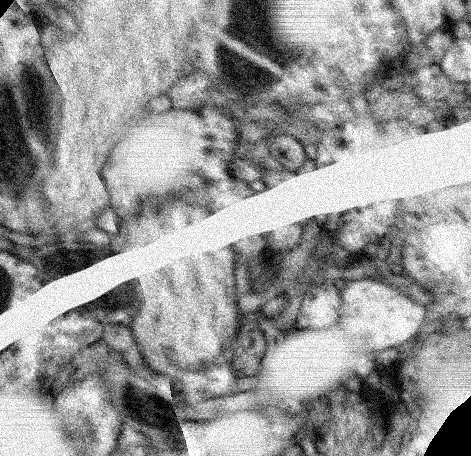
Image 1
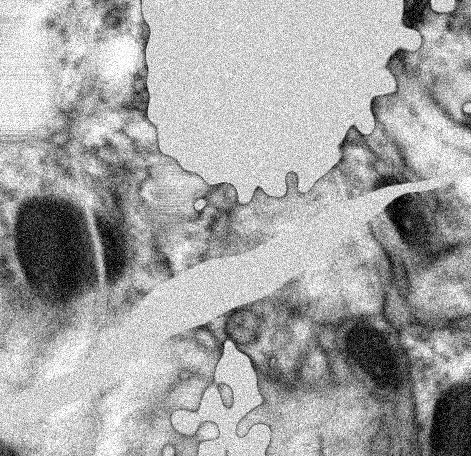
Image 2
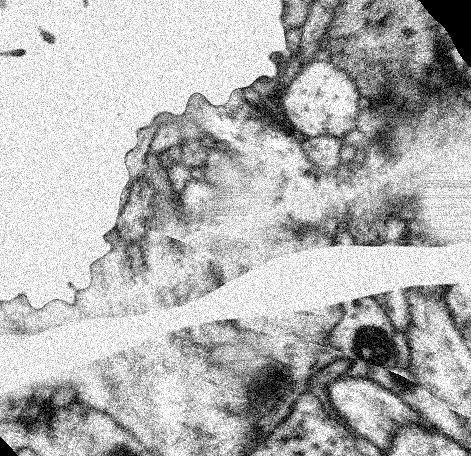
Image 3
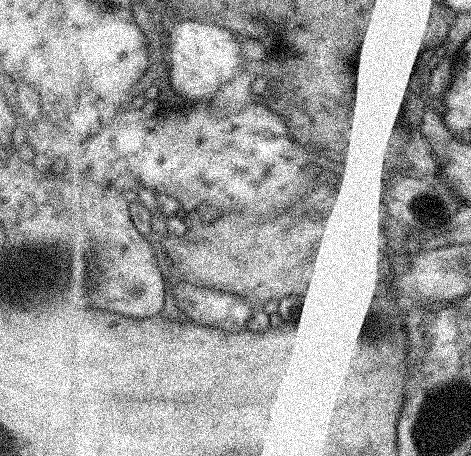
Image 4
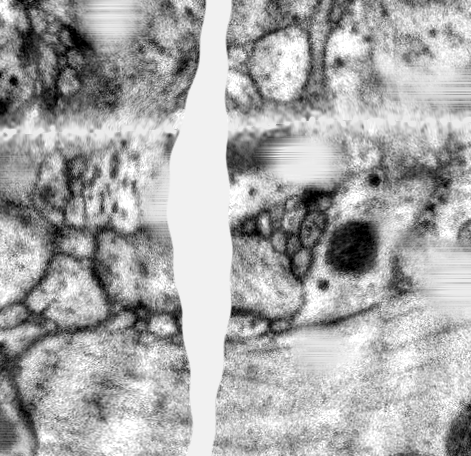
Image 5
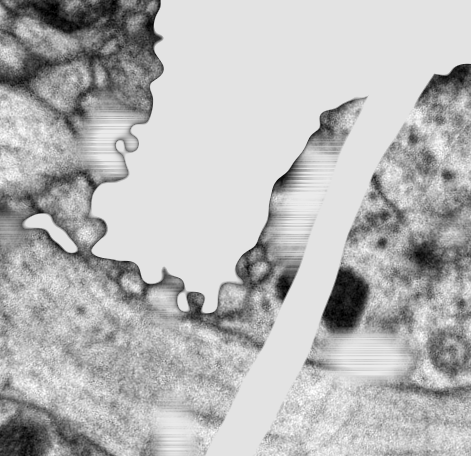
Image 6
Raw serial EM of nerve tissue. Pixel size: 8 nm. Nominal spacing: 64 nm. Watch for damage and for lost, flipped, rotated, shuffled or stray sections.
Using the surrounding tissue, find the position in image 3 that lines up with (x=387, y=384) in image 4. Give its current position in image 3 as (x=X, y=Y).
(x=243, y=437)

